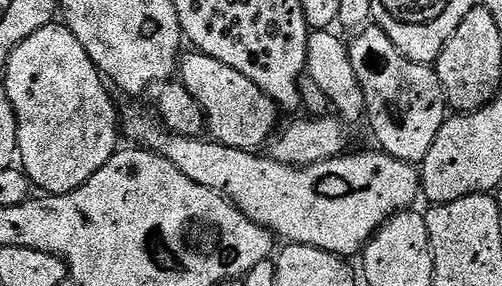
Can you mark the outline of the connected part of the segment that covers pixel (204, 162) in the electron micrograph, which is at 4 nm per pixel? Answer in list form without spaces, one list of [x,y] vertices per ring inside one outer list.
[[[137,108],[124,109],[123,132],[134,136],[138,145],[144,146],[148,151],[170,160],[177,169],[191,182],[199,182],[199,186],[207,186],[207,190],[215,190],[220,196],[231,201],[235,207],[251,222],[261,228],[269,229],[274,237],[290,244],[315,246],[319,250],[327,250],[331,254],[342,258],[350,258],[362,251],[369,239],[382,228],[398,212],[414,207],[419,200],[421,192],[421,178],[418,169],[412,164],[403,162],[394,156],[380,150],[373,152],[350,151],[344,156],[336,156],[327,162],[315,162],[309,166],[296,168],[270,158],[268,155],[257,156],[256,151],[243,148],[228,148],[218,144],[212,138],[201,136],[175,136],[168,128],[149,124],[149,120]]]

